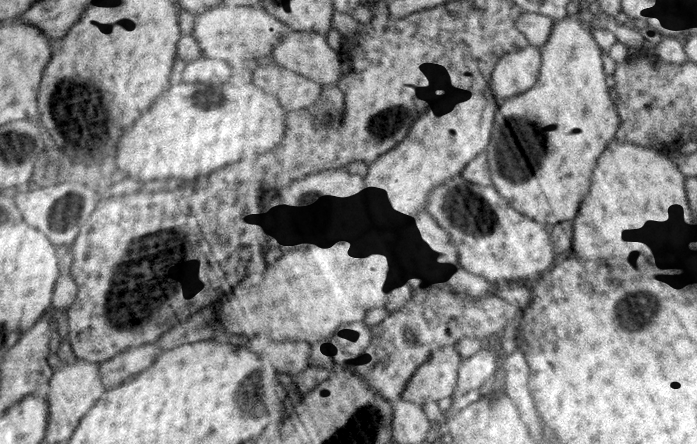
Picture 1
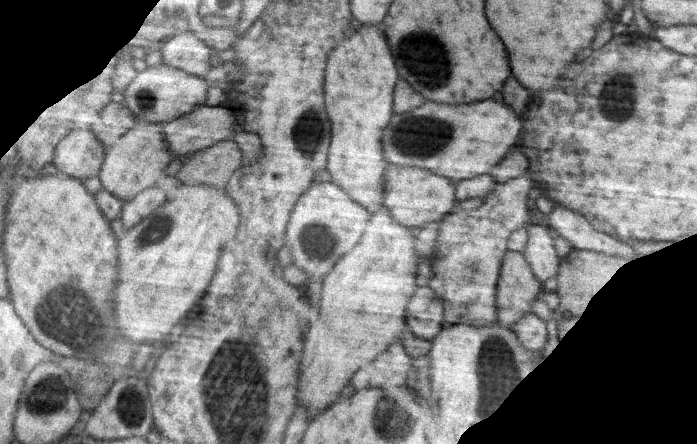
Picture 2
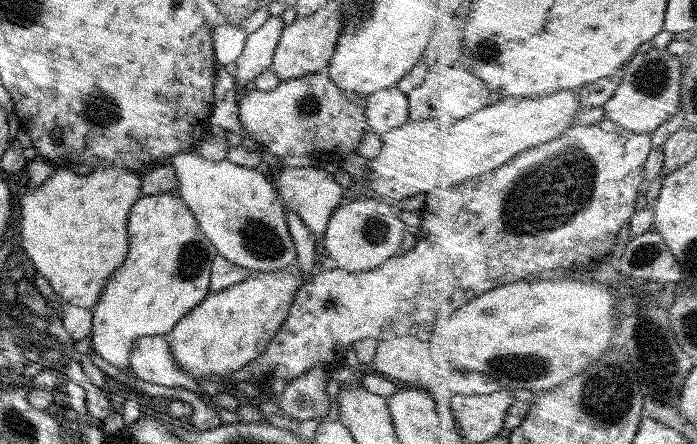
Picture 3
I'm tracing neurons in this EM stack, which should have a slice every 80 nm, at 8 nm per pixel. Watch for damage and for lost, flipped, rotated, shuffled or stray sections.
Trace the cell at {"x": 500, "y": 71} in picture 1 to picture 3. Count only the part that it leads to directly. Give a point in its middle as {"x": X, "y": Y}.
{"x": 151, "y": 359}

